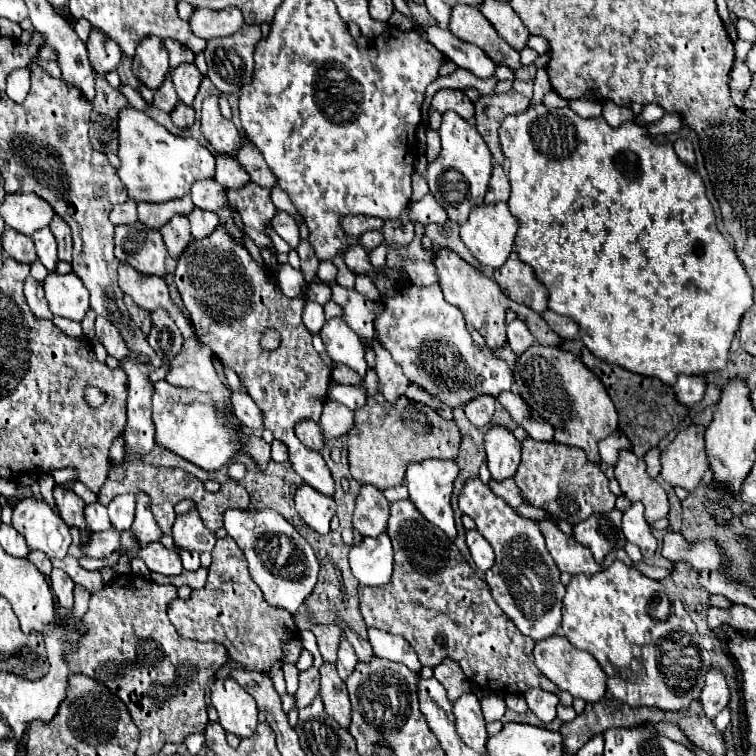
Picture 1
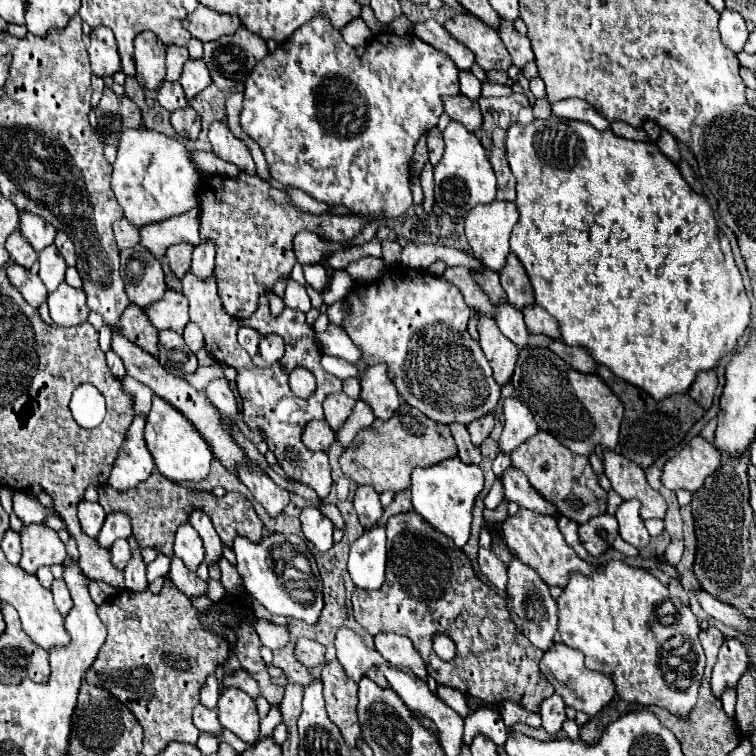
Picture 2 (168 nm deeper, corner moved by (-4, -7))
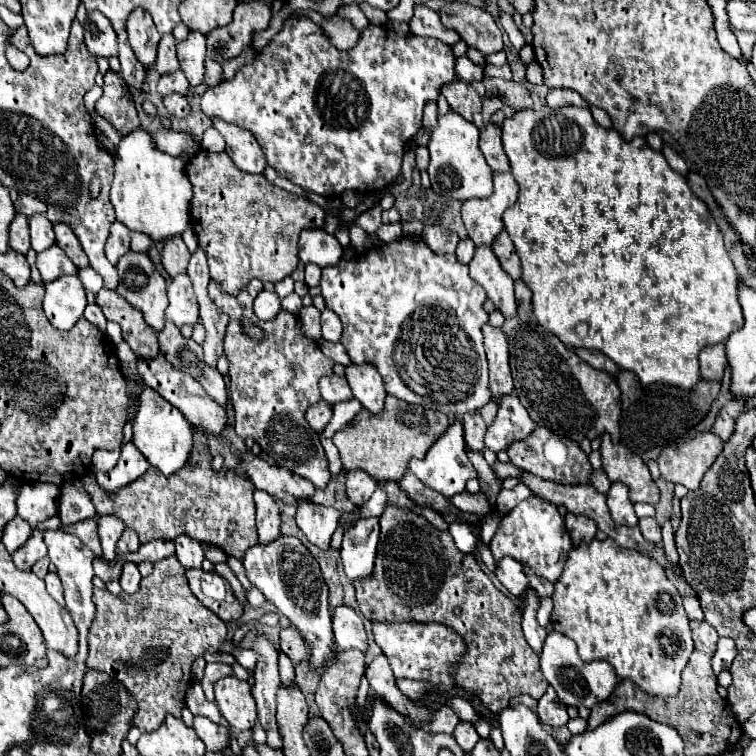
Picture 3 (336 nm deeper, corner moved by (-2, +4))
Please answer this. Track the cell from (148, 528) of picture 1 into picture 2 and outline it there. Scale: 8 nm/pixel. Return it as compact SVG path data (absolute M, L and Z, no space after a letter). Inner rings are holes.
M134 535L128 539L128 543L132 545L132 559L124 569L124 581L130 591L144 591L148 587L148 581L146 581L146 563L140 553L142 547Z

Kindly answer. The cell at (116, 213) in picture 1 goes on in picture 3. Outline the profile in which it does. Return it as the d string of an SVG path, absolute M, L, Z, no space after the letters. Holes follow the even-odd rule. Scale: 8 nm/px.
M114 222L110 228L110 238L106 242L106 258L116 266L120 256L128 252L128 246L130 246L130 232L120 222ZM124 234L128 234L128 242L124 242Z

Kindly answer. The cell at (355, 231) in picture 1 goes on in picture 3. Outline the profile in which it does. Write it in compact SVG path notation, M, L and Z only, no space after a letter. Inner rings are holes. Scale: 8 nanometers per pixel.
M196 152L186 164L186 176L194 186L192 200L192 230L198 236L198 244L204 248L208 258L208 270L212 280L218 280L220 288L228 294L238 294L248 280L258 278L262 282L278 282L290 276L298 266L296 242L304 228L322 228L326 212L300 196L294 196L282 188L270 184L262 174L244 174L234 166L226 152Z

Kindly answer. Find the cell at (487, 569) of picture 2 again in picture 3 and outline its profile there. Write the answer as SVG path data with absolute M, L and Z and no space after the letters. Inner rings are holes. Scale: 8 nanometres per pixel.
M504 558L504 560L498 562L496 576L502 582L502 586L518 600L524 600L526 592L530 592L530 588L532 588L522 566L512 558Z

